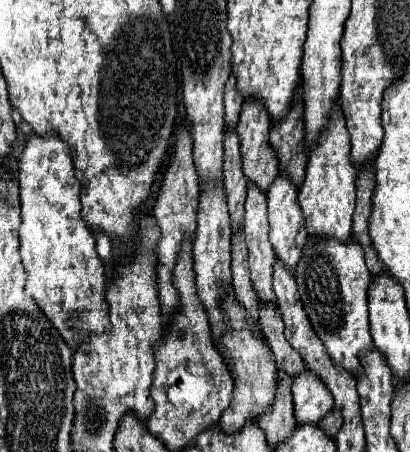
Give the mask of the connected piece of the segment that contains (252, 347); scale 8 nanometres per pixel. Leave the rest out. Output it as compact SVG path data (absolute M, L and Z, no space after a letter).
M229 290L229 294L223 300L223 308L229 314L229 322L231 328L225 332L221 344L225 346L225 350L229 352L229 356L233 358L233 380L235 380L235 394L231 400L231 406L223 412L221 420L219 420L219 430L223 434L235 434L239 432L249 420L259 418L261 414L265 414L271 404L273 404L273 396L275 396L275 388L277 388L277 368L275 368L275 360L273 360L273 352L267 348L267 344L257 338L255 334L251 334L247 330L247 322L245 322L245 310L237 304L233 290Z

